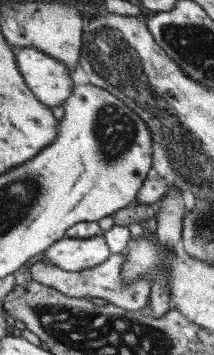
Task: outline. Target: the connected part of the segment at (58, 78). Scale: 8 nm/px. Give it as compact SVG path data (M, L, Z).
M35 47L17 48L16 61L26 85L32 89L40 103L51 109L63 105L71 96L74 86L72 71L69 71L67 65Z

